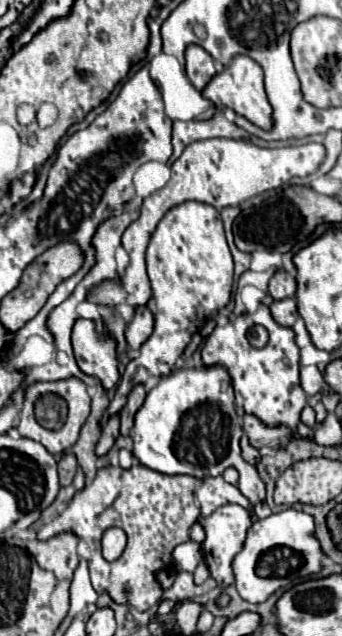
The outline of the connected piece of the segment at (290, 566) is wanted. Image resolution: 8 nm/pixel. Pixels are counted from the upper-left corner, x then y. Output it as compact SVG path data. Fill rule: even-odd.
M293 508L271 514L253 522L253 526L247 530L245 546L233 562L235 588L247 602L265 602L269 596L291 586L293 582L307 582L309 578L319 576L323 556L325 554L315 534L313 516Z

